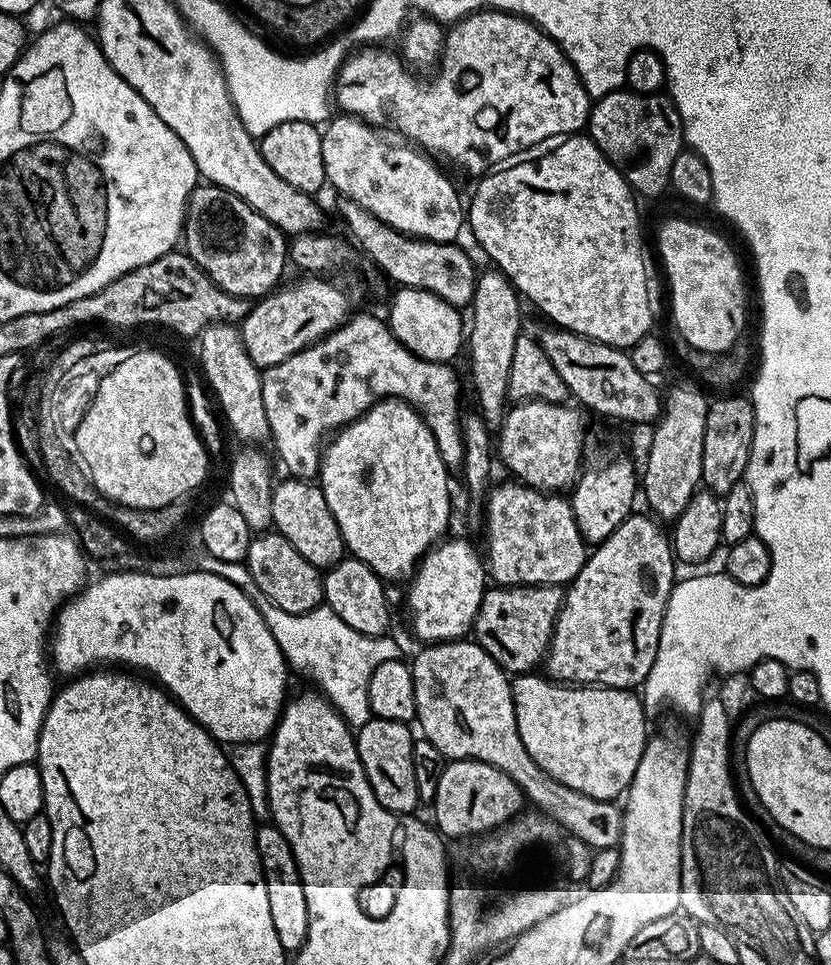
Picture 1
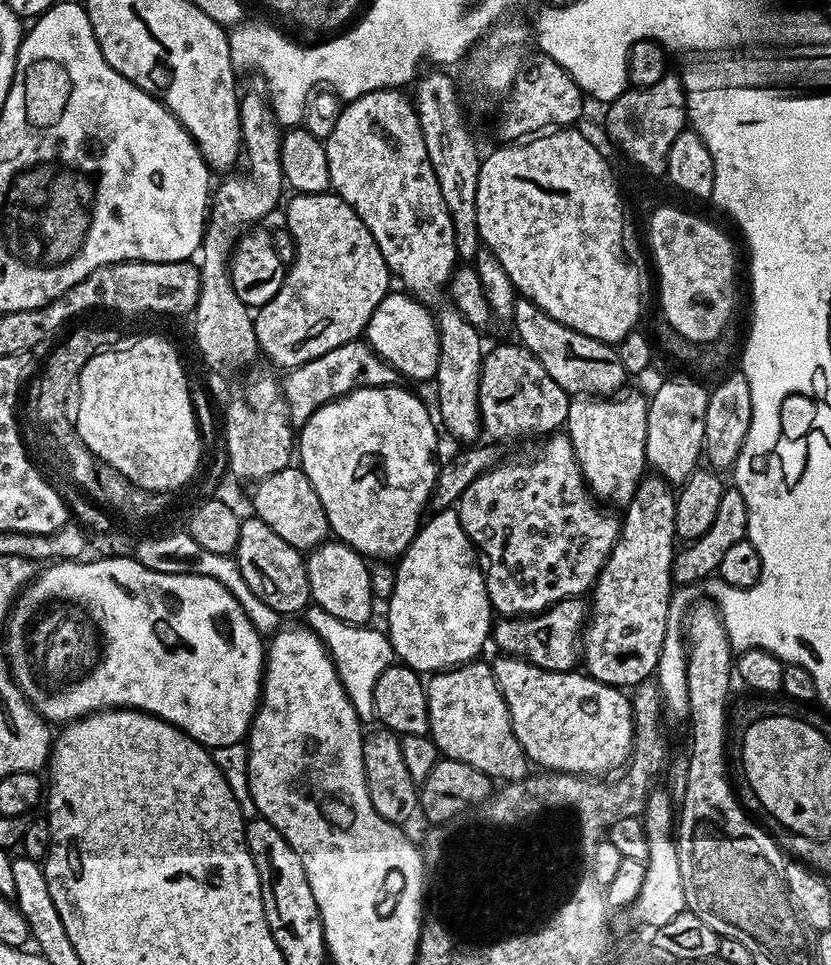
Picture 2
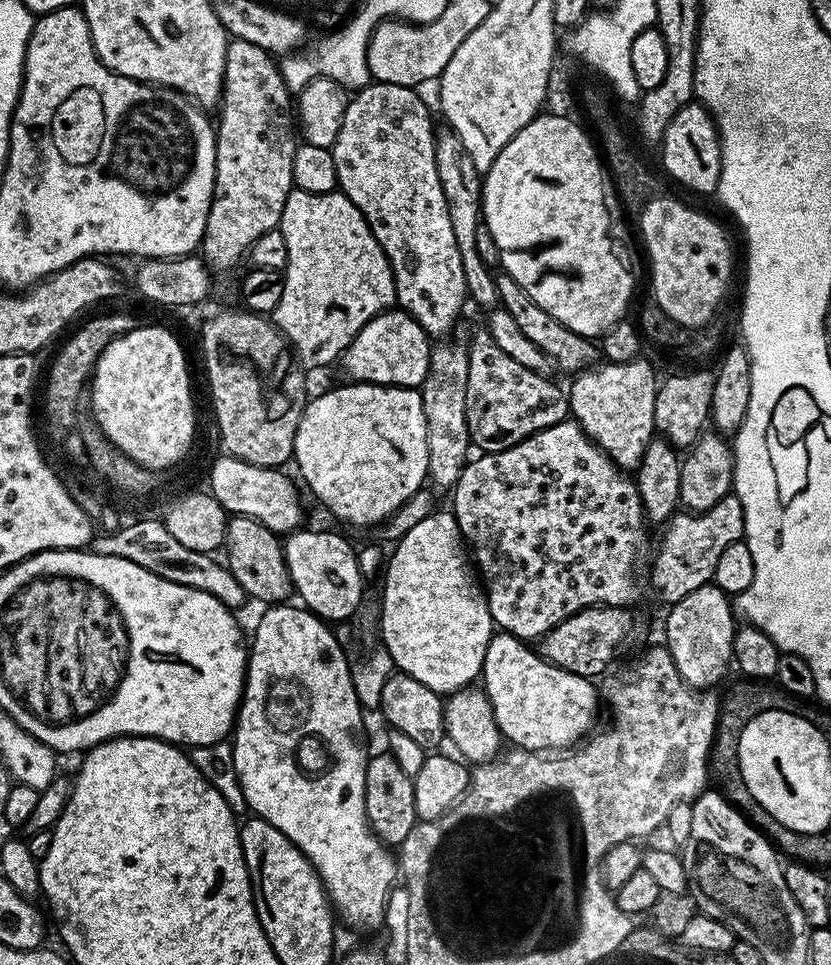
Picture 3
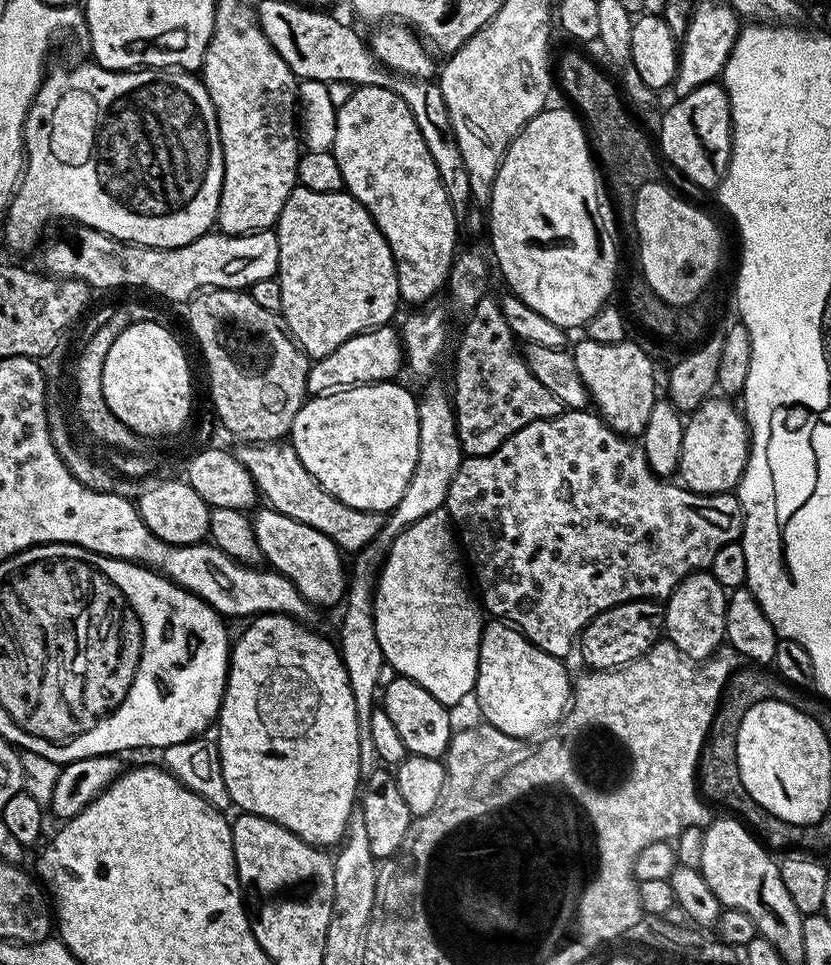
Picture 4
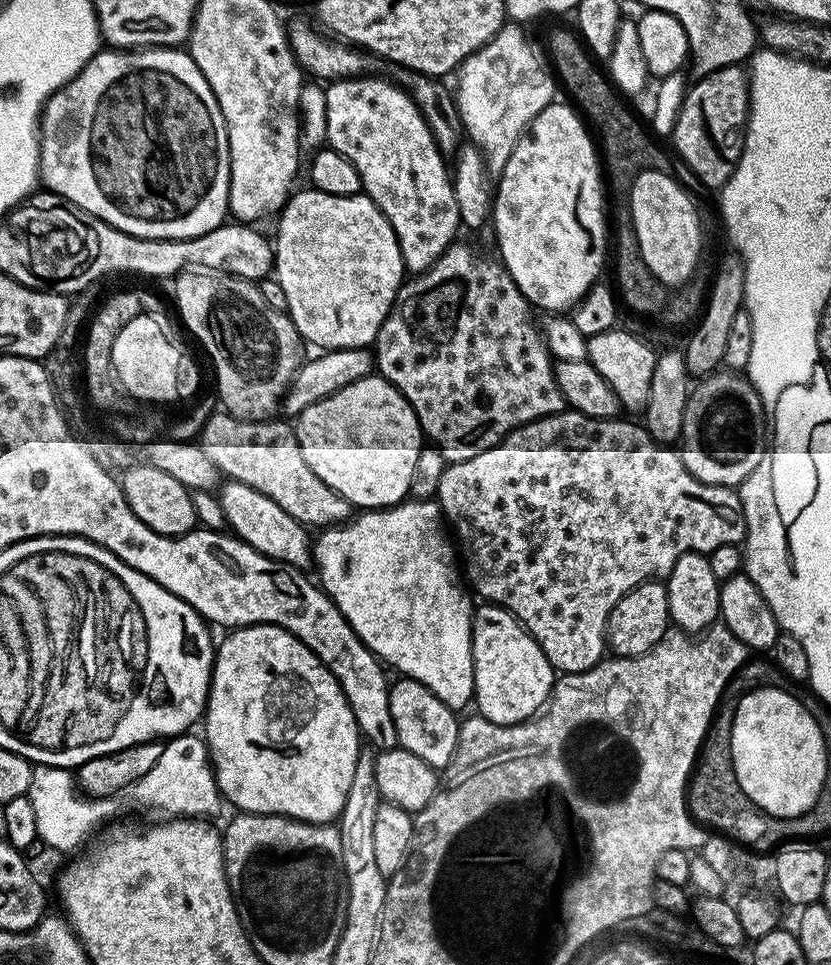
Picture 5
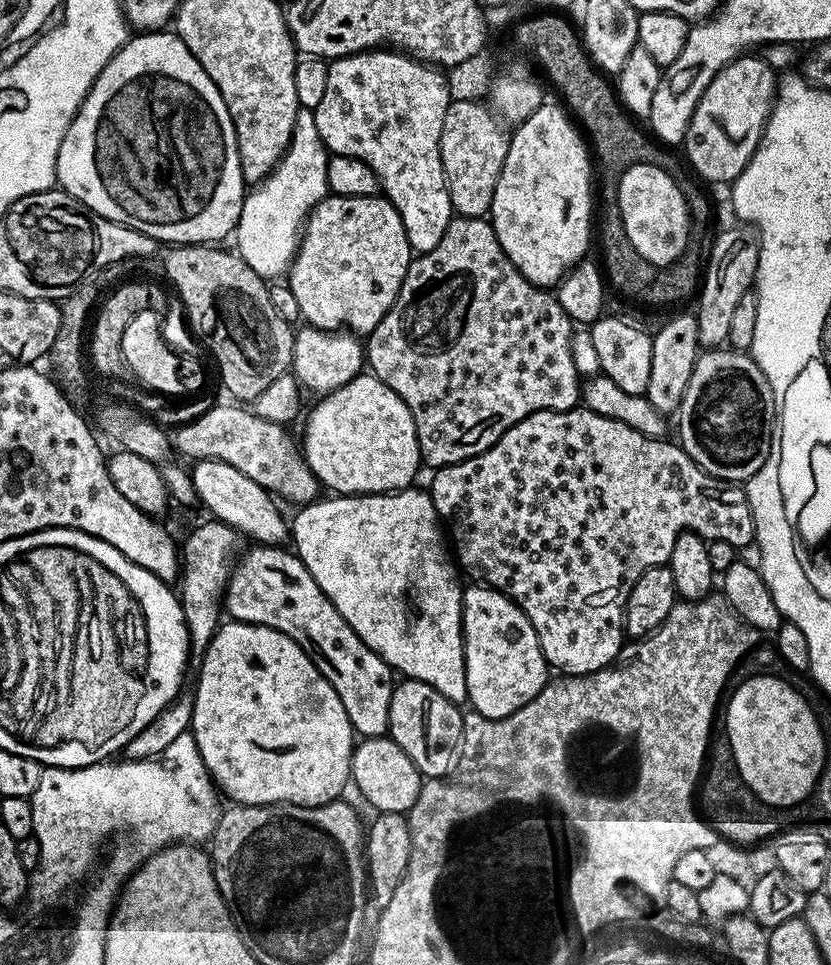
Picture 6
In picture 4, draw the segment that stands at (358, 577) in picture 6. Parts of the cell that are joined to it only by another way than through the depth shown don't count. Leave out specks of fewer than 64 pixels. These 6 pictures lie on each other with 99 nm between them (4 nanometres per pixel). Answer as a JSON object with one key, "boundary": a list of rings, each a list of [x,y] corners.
{"boundary":[[[447,511],[426,514],[398,534],[396,541],[390,546],[389,554],[379,570],[372,600],[374,630],[377,631],[378,643],[387,667],[392,667],[393,673],[418,682],[418,686],[430,690],[430,694],[434,694],[434,698],[438,698],[438,702],[446,706],[460,704],[467,696],[469,699],[473,695],[478,674],[480,639],[486,623],[477,597],[474,592],[472,597],[472,592],[468,589],[464,568],[466,572],[466,564],[458,547],[458,537],[452,521],[448,519]]]}

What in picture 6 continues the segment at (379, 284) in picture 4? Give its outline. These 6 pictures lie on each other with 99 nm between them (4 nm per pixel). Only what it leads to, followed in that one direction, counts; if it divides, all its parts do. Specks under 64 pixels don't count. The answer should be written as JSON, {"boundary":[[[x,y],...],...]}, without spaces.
{"boundary":[[[327,195],[313,206],[304,221],[296,257],[286,273],[286,283],[294,290],[301,321],[323,332],[347,330],[353,334],[371,334],[396,301],[398,290],[408,273],[414,253],[398,210],[383,195]]]}

